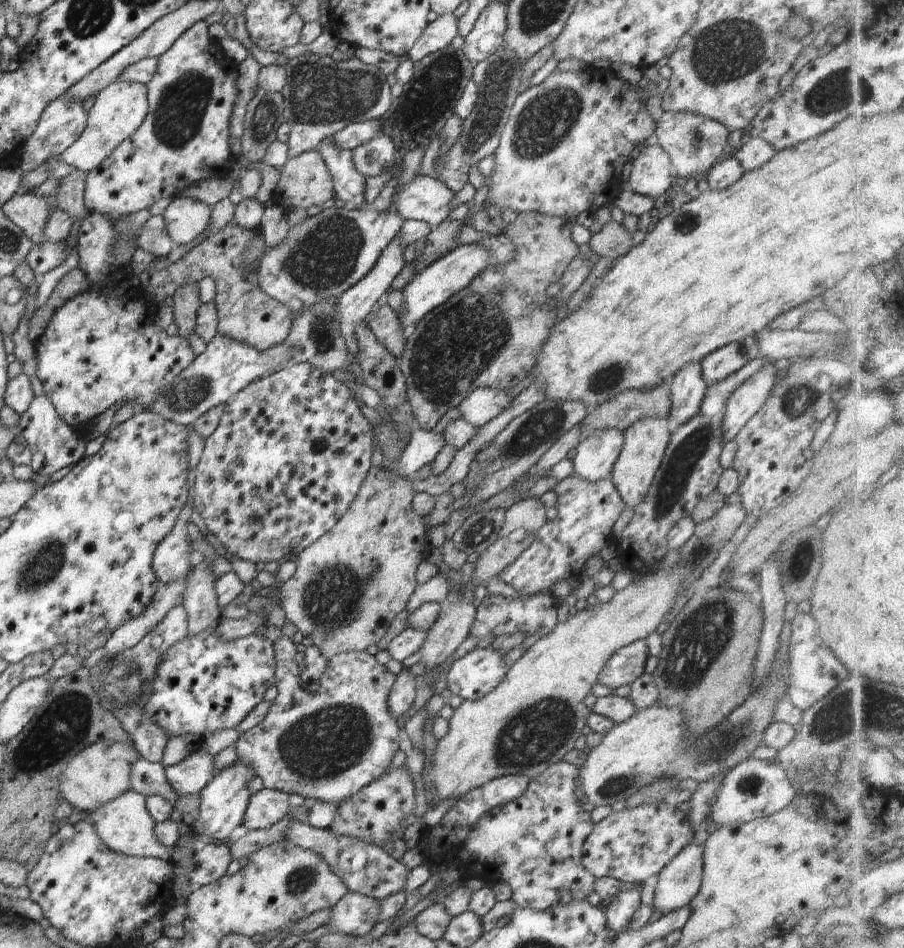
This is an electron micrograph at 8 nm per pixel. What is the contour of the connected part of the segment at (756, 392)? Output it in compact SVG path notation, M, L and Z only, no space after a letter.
M775 362L764 365L755 375L746 379L727 400L723 420L723 444L734 440L742 427L752 418L770 396L776 380Z

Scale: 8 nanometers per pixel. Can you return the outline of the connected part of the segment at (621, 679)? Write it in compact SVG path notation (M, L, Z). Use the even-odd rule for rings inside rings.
M637 640L618 649L600 672L598 682L611 688L613 693L619 686L632 684L644 674L644 667L649 656L645 640Z

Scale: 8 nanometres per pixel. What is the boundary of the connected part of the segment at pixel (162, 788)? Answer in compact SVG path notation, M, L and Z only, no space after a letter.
M138 758L131 766L131 788L143 794L160 795L168 802L177 804L179 794L171 787L165 774L165 768L160 763L151 763L148 759Z

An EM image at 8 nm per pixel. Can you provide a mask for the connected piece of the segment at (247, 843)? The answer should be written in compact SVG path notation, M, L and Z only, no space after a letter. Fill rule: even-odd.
M286 816L270 828L248 831L245 836L231 842L230 850L233 860L248 856L262 847L270 846L272 843L285 840L285 830L289 829L289 824L293 822L293 819Z

